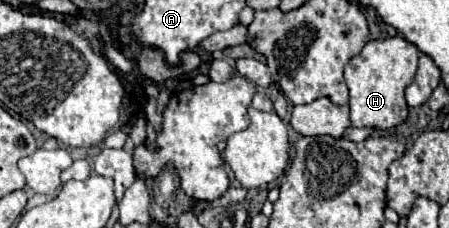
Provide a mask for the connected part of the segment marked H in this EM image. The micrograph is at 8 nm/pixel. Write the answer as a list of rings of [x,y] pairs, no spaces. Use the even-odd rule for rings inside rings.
[[[405,38],[371,40],[365,44],[359,56],[345,66],[345,82],[351,94],[351,126],[389,130],[407,120],[409,106],[405,102],[405,88],[413,82],[417,72],[419,48]]]

